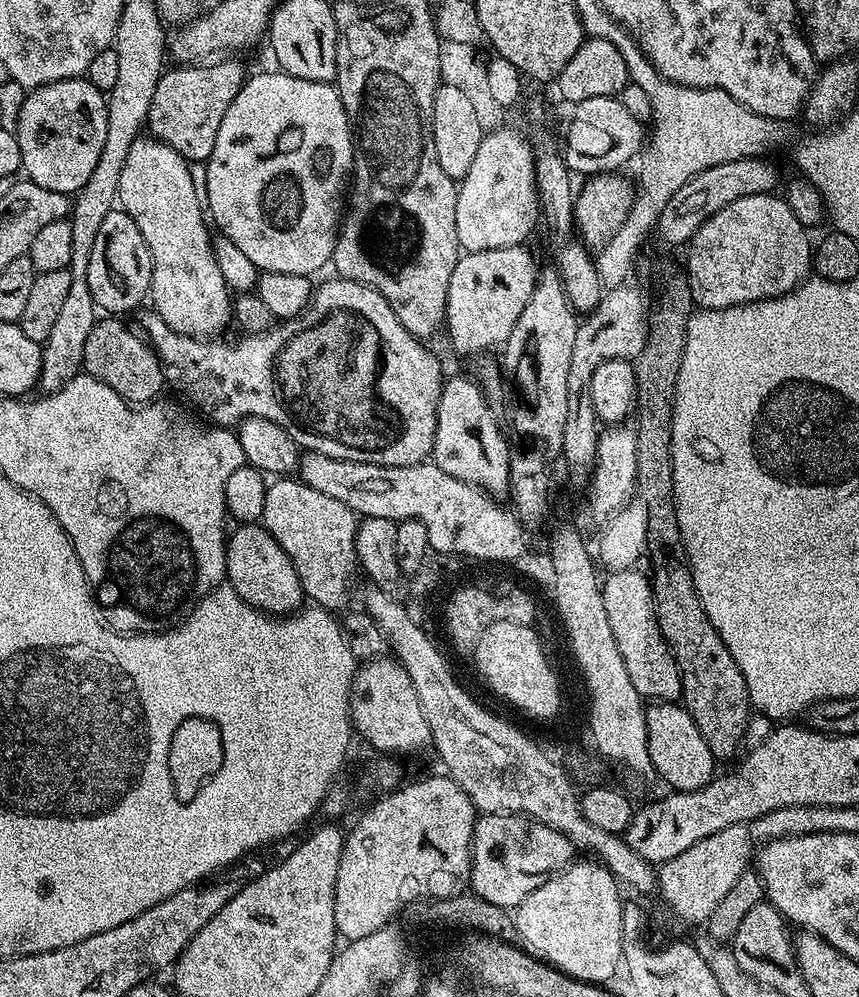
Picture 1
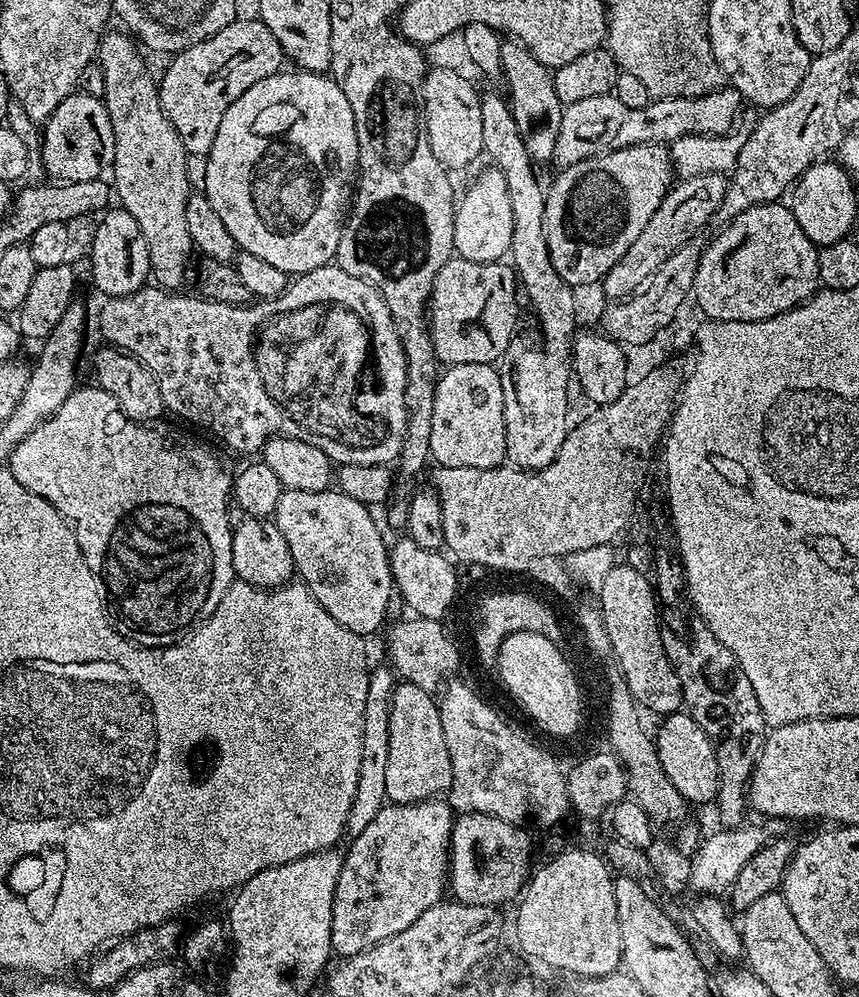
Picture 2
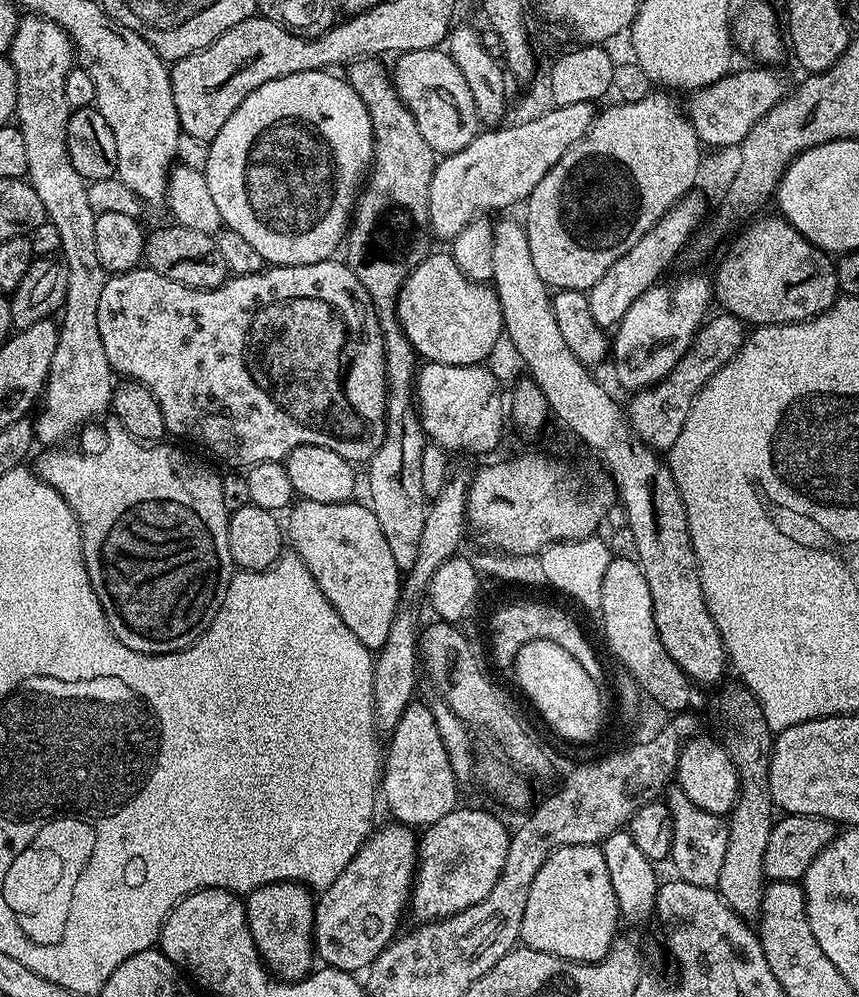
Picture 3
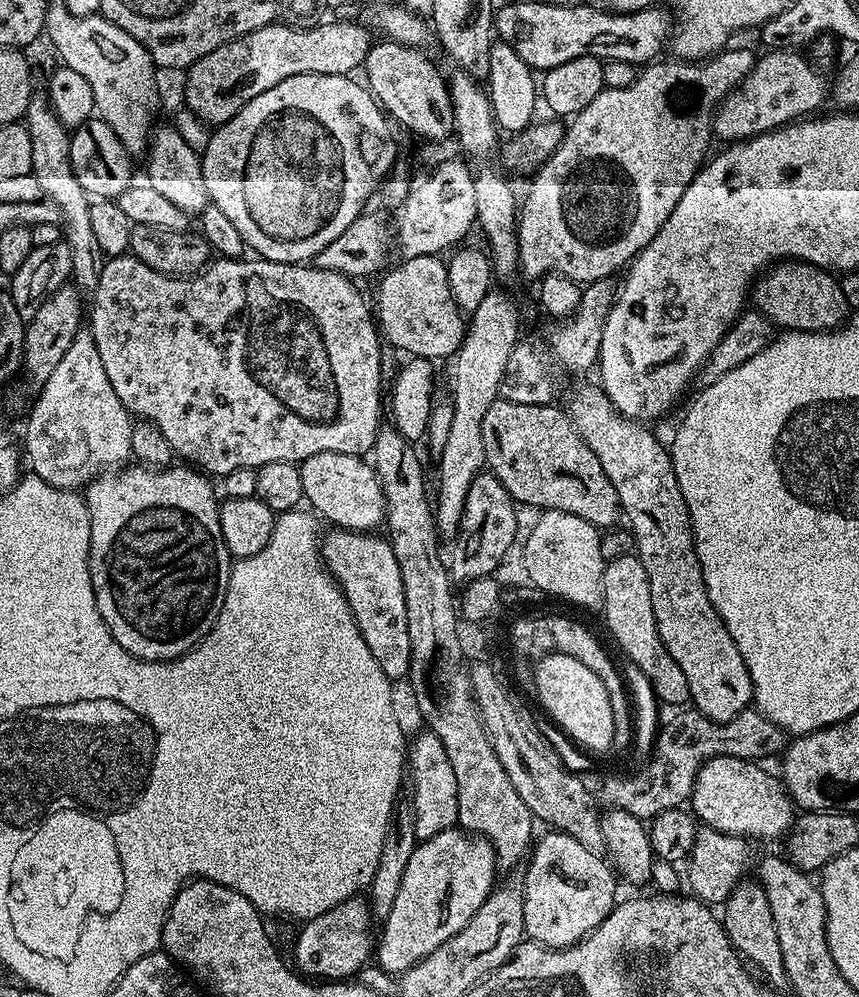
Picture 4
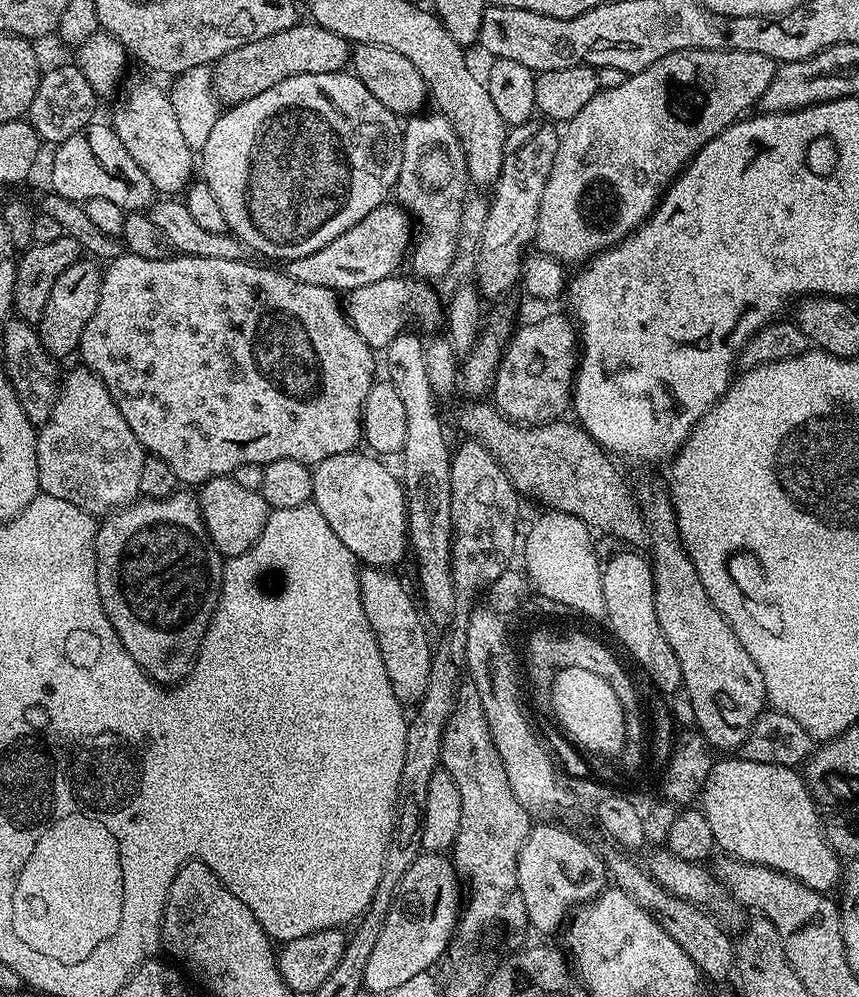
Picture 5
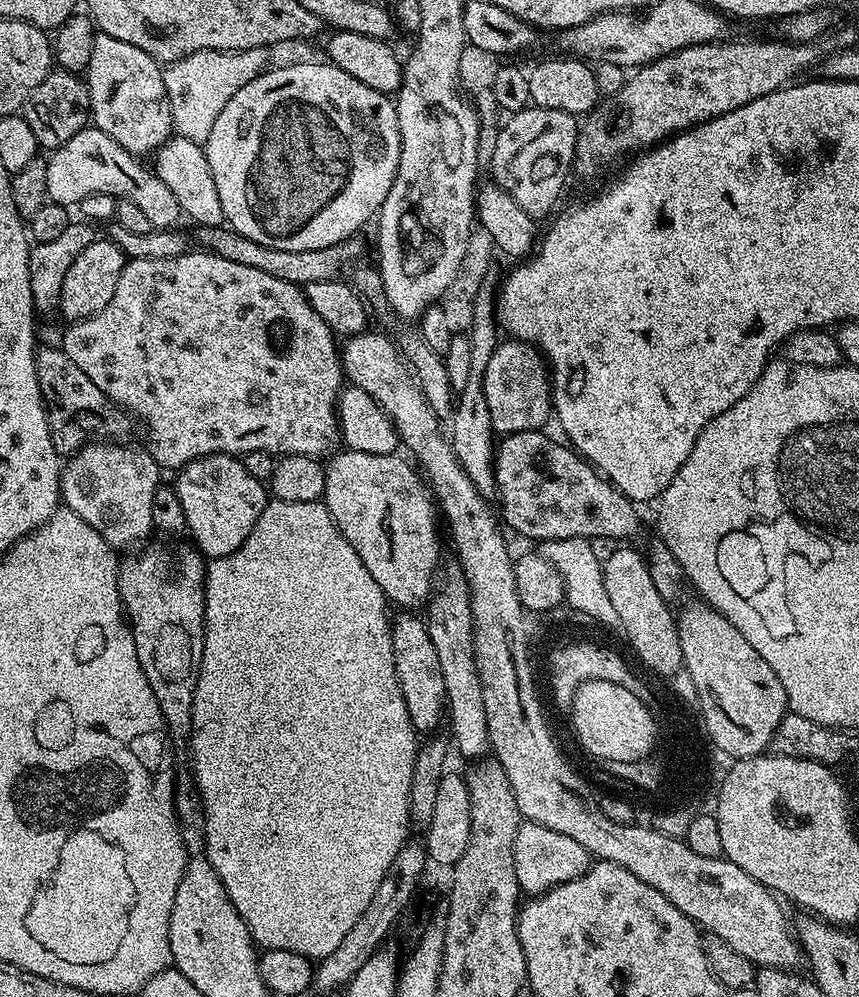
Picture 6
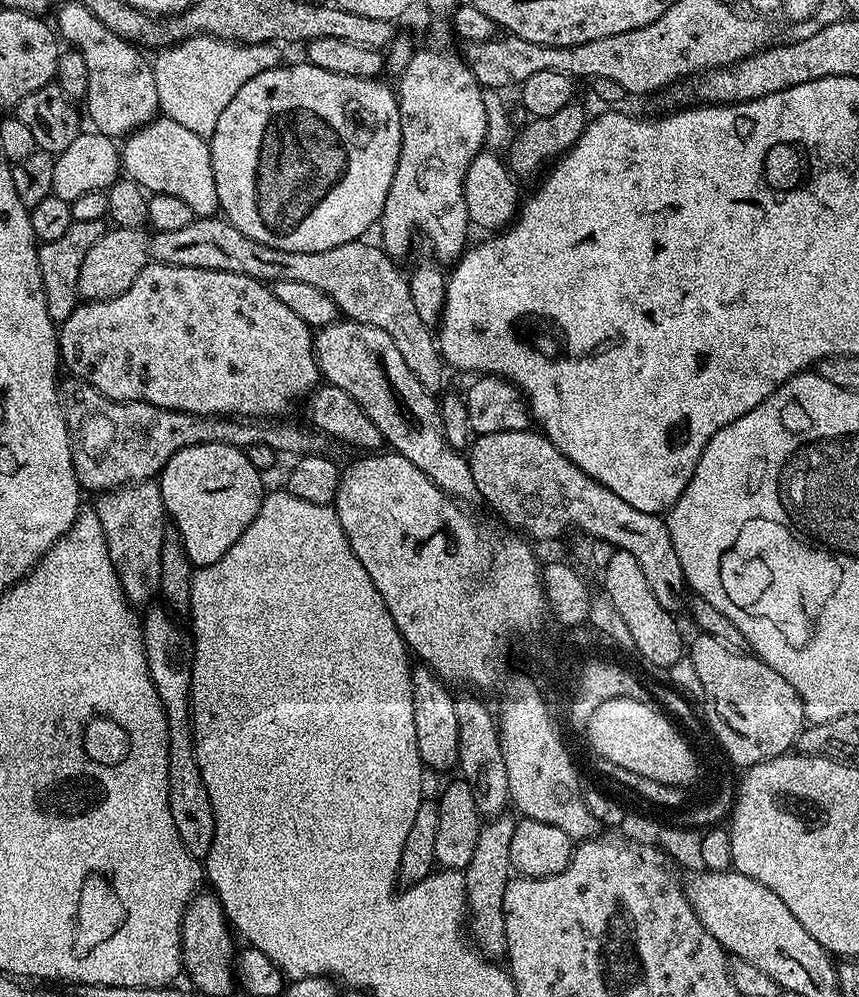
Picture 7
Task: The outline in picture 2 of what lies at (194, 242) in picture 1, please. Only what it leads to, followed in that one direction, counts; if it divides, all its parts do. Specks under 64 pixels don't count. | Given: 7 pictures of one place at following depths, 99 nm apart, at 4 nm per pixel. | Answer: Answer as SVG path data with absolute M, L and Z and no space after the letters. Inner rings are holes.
M123 31L111 32L100 43L98 63L104 72L102 99L116 135L110 169L114 196L119 207L125 208L134 222L138 222L146 238L155 283L165 290L176 290L184 280L188 255L194 252L190 230L186 230L186 206L190 195L188 153L164 112L158 80L155 75L152 77L144 61L145 53L131 35Z

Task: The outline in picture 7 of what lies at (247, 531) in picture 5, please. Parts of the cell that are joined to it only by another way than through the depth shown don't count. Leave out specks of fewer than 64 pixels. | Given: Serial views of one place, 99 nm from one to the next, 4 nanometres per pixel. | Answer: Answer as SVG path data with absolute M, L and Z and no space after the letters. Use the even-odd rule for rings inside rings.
M210 442L183 448L174 453L161 470L158 483L167 519L178 530L186 554L193 566L203 566L210 562L218 562L238 538L242 538L242 530L254 522L258 510L266 495L265 477L250 462L247 451L234 446L226 446L222 442Z

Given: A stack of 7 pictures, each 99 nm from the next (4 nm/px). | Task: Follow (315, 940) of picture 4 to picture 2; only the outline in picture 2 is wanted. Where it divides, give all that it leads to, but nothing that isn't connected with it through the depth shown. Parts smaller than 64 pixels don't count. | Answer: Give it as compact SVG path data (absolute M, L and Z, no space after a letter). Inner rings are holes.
M444 798L417 804L385 803L385 808L357 834L343 853L344 865L333 894L332 951L347 958L370 950L384 939L406 929L424 910L442 900L450 863L454 811Z

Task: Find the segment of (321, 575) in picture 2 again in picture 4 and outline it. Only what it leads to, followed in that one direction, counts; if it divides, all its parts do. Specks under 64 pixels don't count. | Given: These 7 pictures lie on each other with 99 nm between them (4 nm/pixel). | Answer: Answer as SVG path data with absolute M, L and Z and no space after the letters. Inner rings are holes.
M332 530L322 540L322 555L328 566L328 571L336 579L343 592L348 609L356 619L354 628L359 636L366 638L366 646L370 646L370 654L378 658L378 665L390 681L404 680L410 670L410 634L406 626L406 598L402 590L402 574L398 570L398 558L394 558L394 550L387 539L380 534L366 532L349 532L347 530Z

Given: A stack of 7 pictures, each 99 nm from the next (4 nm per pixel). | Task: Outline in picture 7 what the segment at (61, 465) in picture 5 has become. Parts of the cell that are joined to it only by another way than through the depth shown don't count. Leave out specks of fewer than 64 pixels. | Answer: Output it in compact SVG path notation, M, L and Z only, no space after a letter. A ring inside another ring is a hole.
M155 479L141 484L125 484L119 490L97 495L94 511L106 538L110 562L118 574L124 597L133 606L147 605L160 587L162 570L162 542L166 527L166 513L159 483Z

